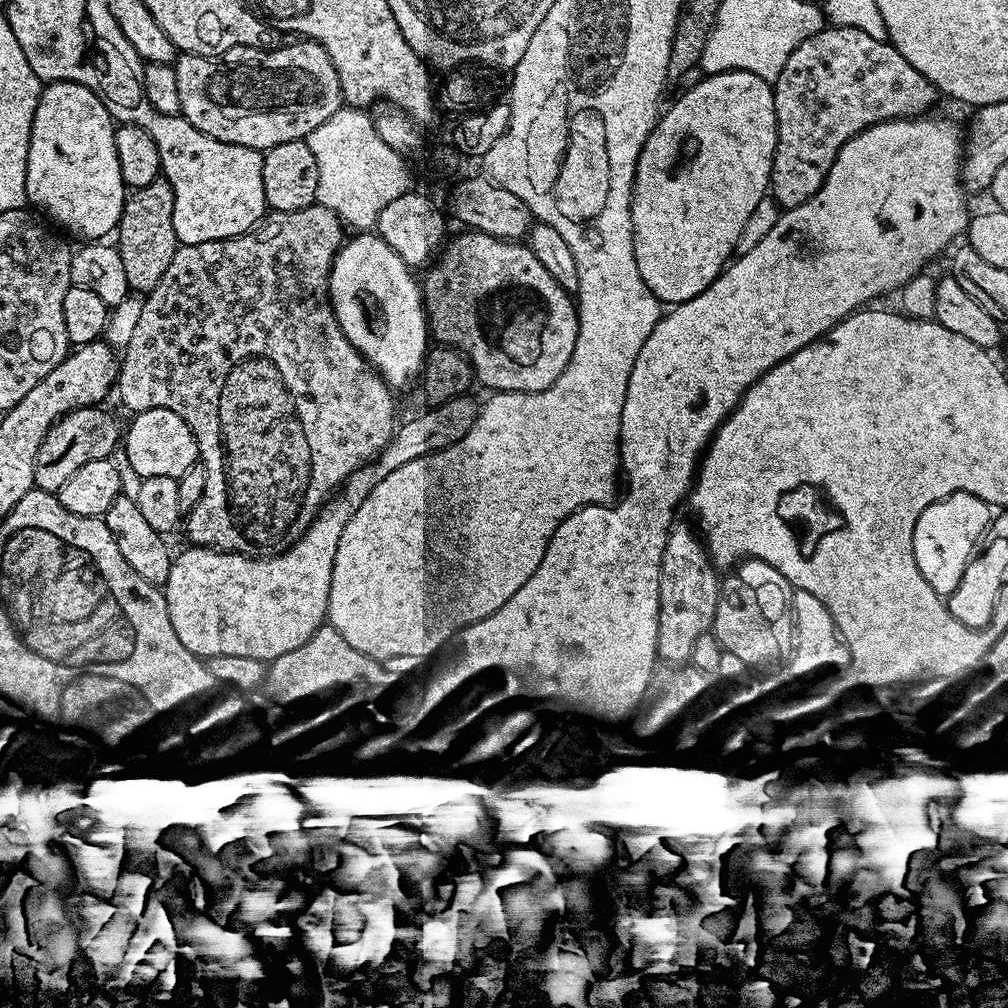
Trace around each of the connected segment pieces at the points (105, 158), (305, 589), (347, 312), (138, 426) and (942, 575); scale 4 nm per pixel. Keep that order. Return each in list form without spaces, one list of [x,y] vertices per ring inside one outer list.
[[[69,80],[43,85],[28,143],[27,203],[33,209],[41,208],[36,210],[53,225],[61,224],[66,231],[85,236],[88,242],[108,238],[111,232],[113,235],[124,209],[126,185],[122,166],[118,166],[116,129],[98,94],[86,86]]]
[[[468,394],[455,396],[441,404],[425,407],[425,412],[410,417],[405,424],[403,421],[392,433],[392,441],[374,460],[346,477],[344,483],[320,507],[320,513],[310,522],[308,529],[277,556],[243,556],[237,552],[219,552],[216,548],[199,546],[188,546],[185,552],[177,551],[162,591],[170,610],[174,634],[182,638],[182,646],[201,658],[235,654],[238,658],[258,658],[265,662],[282,658],[282,654],[290,654],[290,650],[298,650],[298,646],[302,646],[302,642],[309,640],[325,623],[338,538],[342,538],[342,530],[346,530],[346,522],[350,522],[354,510],[358,510],[358,506],[366,502],[366,494],[370,494],[370,490],[374,490],[374,486],[378,486],[386,474],[398,470],[398,466],[406,466],[406,462],[414,462],[414,458],[429,456],[454,446],[454,442],[462,442],[462,438],[466,438],[470,432],[470,426],[474,426],[478,411],[477,401],[472,401],[470,397]]]
[[[364,230],[349,235],[341,244],[328,279],[330,307],[342,326],[342,334],[393,390],[421,375],[430,347],[422,288],[412,276],[413,269],[386,246],[381,236]]]
[[[146,410],[145,412],[135,413],[131,417],[132,425],[126,428],[122,436],[122,452],[128,459],[128,464],[137,472],[140,478],[179,478],[190,470],[192,464],[197,463],[198,453],[196,450],[196,439],[174,414],[174,410]]]
[[[955,492],[941,497],[919,515],[911,542],[915,564],[930,588],[942,598],[957,589],[966,566],[981,543],[980,538],[990,522],[990,512],[991,507],[976,495]]]

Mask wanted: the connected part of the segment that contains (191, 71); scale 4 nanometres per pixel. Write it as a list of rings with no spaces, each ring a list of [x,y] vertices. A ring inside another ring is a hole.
[[[304,38],[299,42],[285,48],[273,47],[253,64],[223,64],[223,59],[211,56],[177,55],[174,67],[178,74],[178,98],[182,98],[181,113],[202,134],[227,144],[267,150],[282,142],[305,139],[341,108],[344,95],[330,54],[314,40]]]

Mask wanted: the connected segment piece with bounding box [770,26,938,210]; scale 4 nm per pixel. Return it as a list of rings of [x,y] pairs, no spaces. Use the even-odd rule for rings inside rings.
[[[831,26],[814,34],[814,38],[806,38],[806,42],[802,42],[802,46],[798,46],[798,50],[786,58],[786,66],[782,66],[782,74],[778,74],[772,93],[776,115],[776,149],[770,195],[784,210],[802,206],[802,202],[818,191],[822,182],[826,182],[826,174],[830,174],[830,166],[834,166],[834,158],[838,158],[838,150],[842,150],[850,138],[887,120],[923,116],[938,99],[936,87],[918,74],[918,70],[914,70],[914,66],[902,58],[891,42],[870,38],[870,34],[862,34],[862,30]]]

